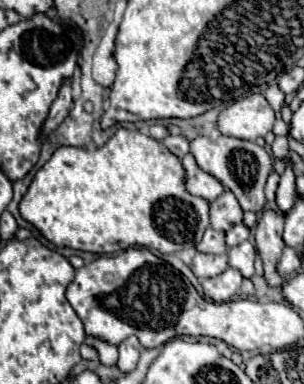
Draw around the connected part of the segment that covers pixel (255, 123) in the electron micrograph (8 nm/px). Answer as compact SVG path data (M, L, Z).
M250 94L227 109L223 109L217 117L217 129L223 135L255 141L257 137L265 137L275 123L275 113L269 107L262 94Z

